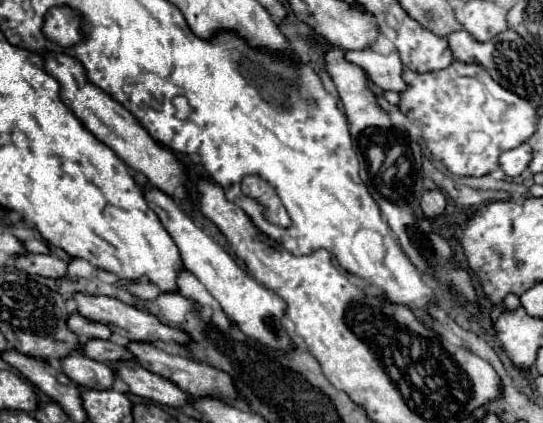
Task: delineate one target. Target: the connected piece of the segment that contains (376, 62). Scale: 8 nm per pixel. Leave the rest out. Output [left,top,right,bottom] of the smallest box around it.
[348,34,408,92]

